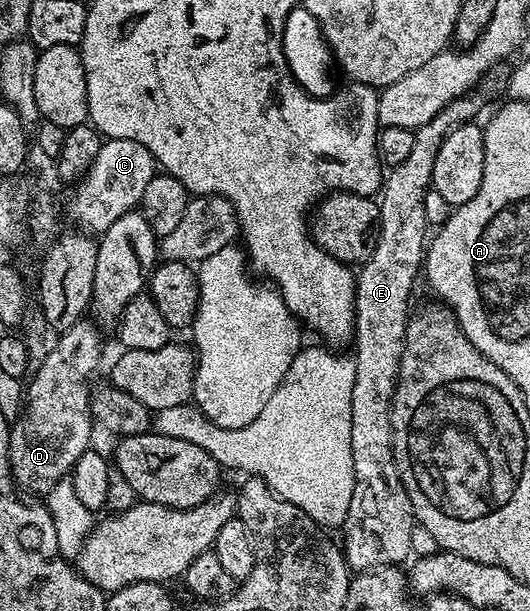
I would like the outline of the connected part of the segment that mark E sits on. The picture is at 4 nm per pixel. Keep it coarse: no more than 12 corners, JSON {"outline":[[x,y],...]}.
{"outline":[[488,76],[415,131],[377,195],[355,280],[352,572],[410,559],[417,523],[393,452],[407,305],[429,245],[445,136],[505,86]]}

